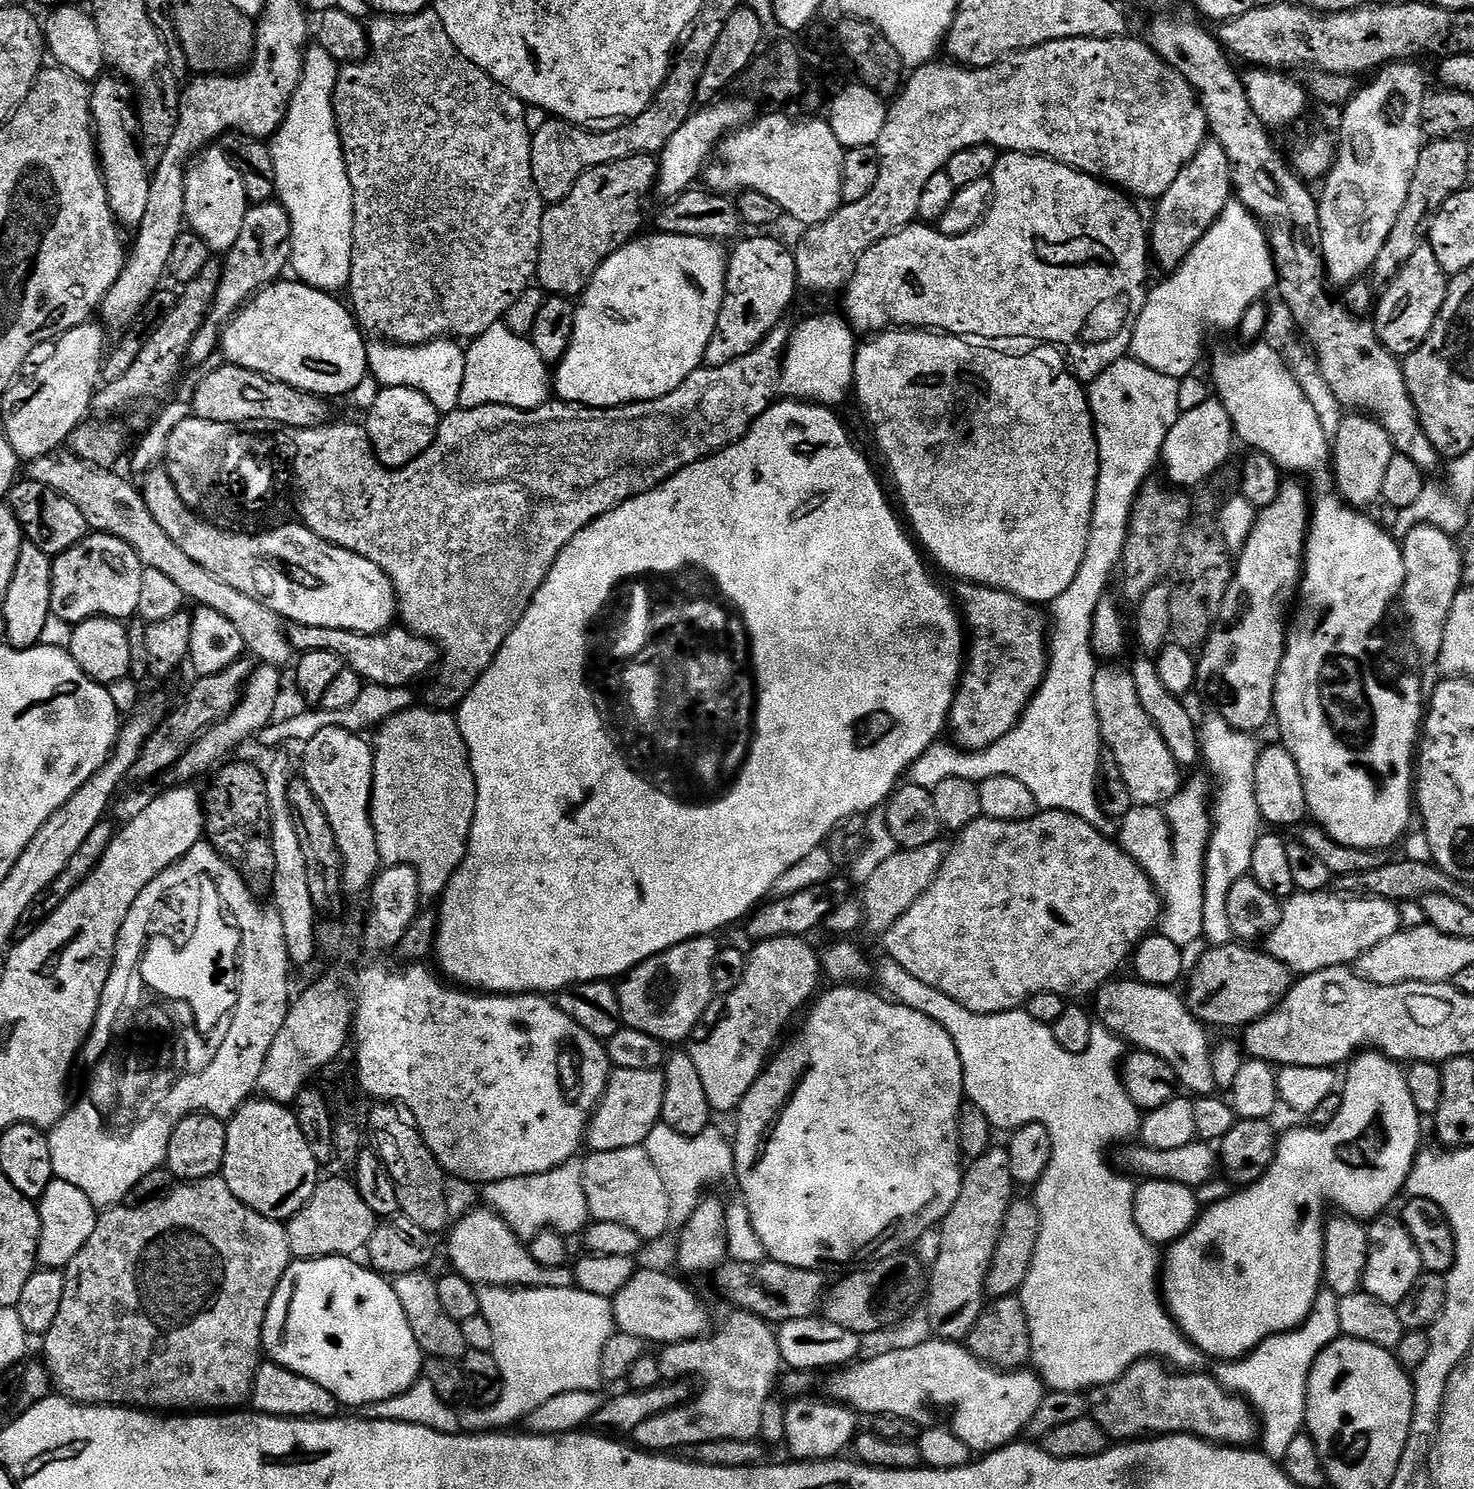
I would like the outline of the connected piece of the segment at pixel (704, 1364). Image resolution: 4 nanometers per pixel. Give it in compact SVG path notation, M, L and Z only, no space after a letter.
M729 1311L729 1316L699 1340L683 1340L659 1349L665 1374L696 1372L704 1389L687 1404L642 1422L631 1439L635 1447L653 1454L668 1454L691 1444L719 1440L754 1440L760 1435L762 1406L773 1399L772 1387L781 1379L782 1361L773 1325L749 1312Z

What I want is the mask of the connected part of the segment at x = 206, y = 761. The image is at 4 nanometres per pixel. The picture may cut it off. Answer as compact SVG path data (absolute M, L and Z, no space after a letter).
M260 666L253 671L248 677L248 683L242 689L240 703L236 705L236 709L228 716L228 719L213 724L199 740L188 747L188 752L177 761L174 767L174 774L180 779L177 781L192 782L199 772L212 767L215 769L225 759L223 756L231 748L238 747L243 740L251 741L260 730L273 722L276 716L274 715L276 703L280 700L280 676L282 676L281 669L271 666Z

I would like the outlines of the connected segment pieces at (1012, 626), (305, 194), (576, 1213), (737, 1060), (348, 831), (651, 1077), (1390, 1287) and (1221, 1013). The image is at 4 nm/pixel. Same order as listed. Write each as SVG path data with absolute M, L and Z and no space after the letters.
M960 582L955 585L954 600L958 605L959 615L962 617L963 627L966 629L966 659L964 662L964 671L960 673L960 686L956 690L956 697L952 703L952 709L948 715L946 725L947 731L952 731L950 736L951 743L957 748L963 748L966 752L981 752L990 746L994 746L994 742L998 742L998 738L1004 738L1020 721L1020 716L1028 708L1029 702L1032 700L1033 694L1038 691L1044 681L1044 675L1048 672L1048 658L1050 655L1050 624L1037 605L1030 603L1029 600L1018 598L1009 592L1003 592L997 588L988 588L985 584L970 584Z
M319 46L305 51L302 78L288 116L270 140L276 196L292 223L291 271L296 271L294 276L299 283L329 294L347 289L352 269L354 190L346 170L334 103L340 69L338 61Z
M580 1158L570 1159L546 1174L490 1182L483 1185L482 1200L523 1242L549 1230L561 1234L580 1234L590 1223L584 1185L584 1160Z
M802 936L759 941L753 947L756 949L747 953L746 978L730 994L713 999L698 1026L694 1026L686 1051L698 1069L713 1113L735 1113L739 1109L750 1086L769 1063L780 1031L804 1003L807 1005L817 995L816 987L822 981L820 957L808 942Z
M326 728L303 745L304 772L302 779L314 790L314 798L322 806L334 830L342 861L342 888L345 893L367 893L380 871L378 842L371 820L372 782L374 780L374 748L359 732L342 728Z
M615 1069L600 1103L588 1122L586 1144L592 1152L639 1148L650 1138L650 1130L661 1123L664 1073L660 1070Z
M1381 1214L1367 1225L1368 1257L1364 1271L1363 1291L1370 1293L1378 1302L1398 1305L1410 1290L1414 1290L1414 1282L1424 1272L1422 1258L1418 1258L1418 1246L1414 1246L1414 1238L1400 1221L1399 1215Z
M1244 942L1231 944L1218 944L1207 949L1200 956L1196 965L1191 965L1188 980L1188 992L1186 991L1186 1003L1188 1008L1196 1015L1197 1020L1205 1026L1216 1028L1243 1029L1256 1020L1263 1018L1267 1012L1272 1012L1280 1004L1280 999L1286 995L1293 986L1294 973L1287 968L1278 958L1274 958L1268 952L1256 946L1249 946Z

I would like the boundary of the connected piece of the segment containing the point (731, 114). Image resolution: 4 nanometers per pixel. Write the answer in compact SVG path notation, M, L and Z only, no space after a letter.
M721 99L719 102L701 107L693 111L687 122L666 142L663 152L658 156L658 179L654 189L655 195L663 198L680 196L697 183L702 169L708 163L711 155L716 150L716 145L737 128L743 128L753 123L752 104L748 100Z

